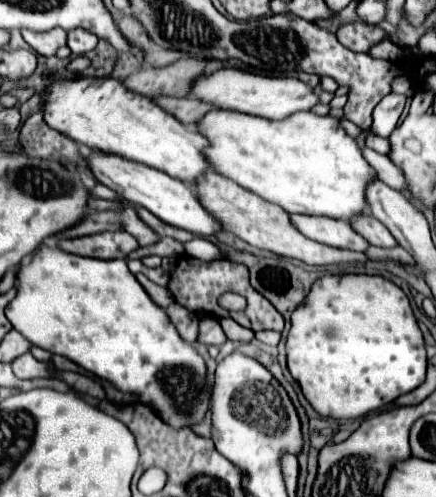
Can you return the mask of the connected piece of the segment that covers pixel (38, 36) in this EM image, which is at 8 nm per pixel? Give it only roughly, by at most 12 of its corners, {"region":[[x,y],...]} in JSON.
{"region":[[23,29],[23,39],[45,57],[67,45],[67,33],[53,29],[47,33]]}

